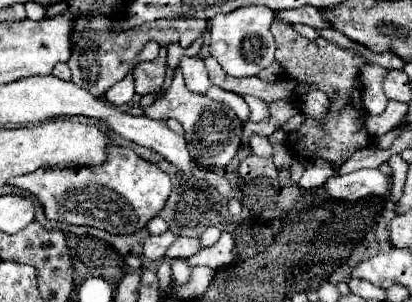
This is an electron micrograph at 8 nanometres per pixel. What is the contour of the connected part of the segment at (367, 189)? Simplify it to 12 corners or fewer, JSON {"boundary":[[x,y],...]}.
{"boundary":[[376,170],[332,176],[324,188],[332,198],[386,196],[390,176]]}

